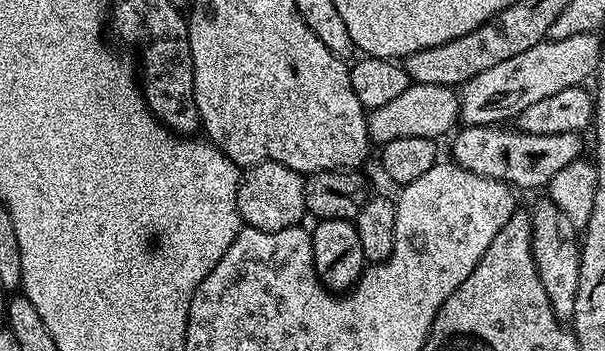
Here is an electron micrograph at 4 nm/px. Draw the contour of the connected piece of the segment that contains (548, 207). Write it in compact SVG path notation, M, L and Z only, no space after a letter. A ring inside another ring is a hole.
M543 197L529 207L531 216L531 248L533 261L537 265L537 273L541 277L541 285L545 285L545 293L549 293L549 305L553 305L553 313L564 321L573 317L573 309L577 301L577 281L579 280L579 249L567 240L563 232L565 220L557 205L549 197Z

